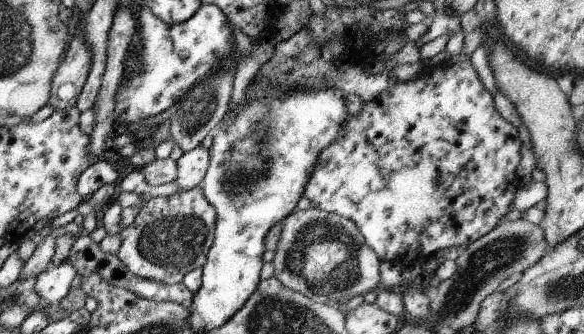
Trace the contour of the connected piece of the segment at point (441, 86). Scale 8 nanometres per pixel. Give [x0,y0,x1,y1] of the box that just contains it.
[301,58,521,267]

